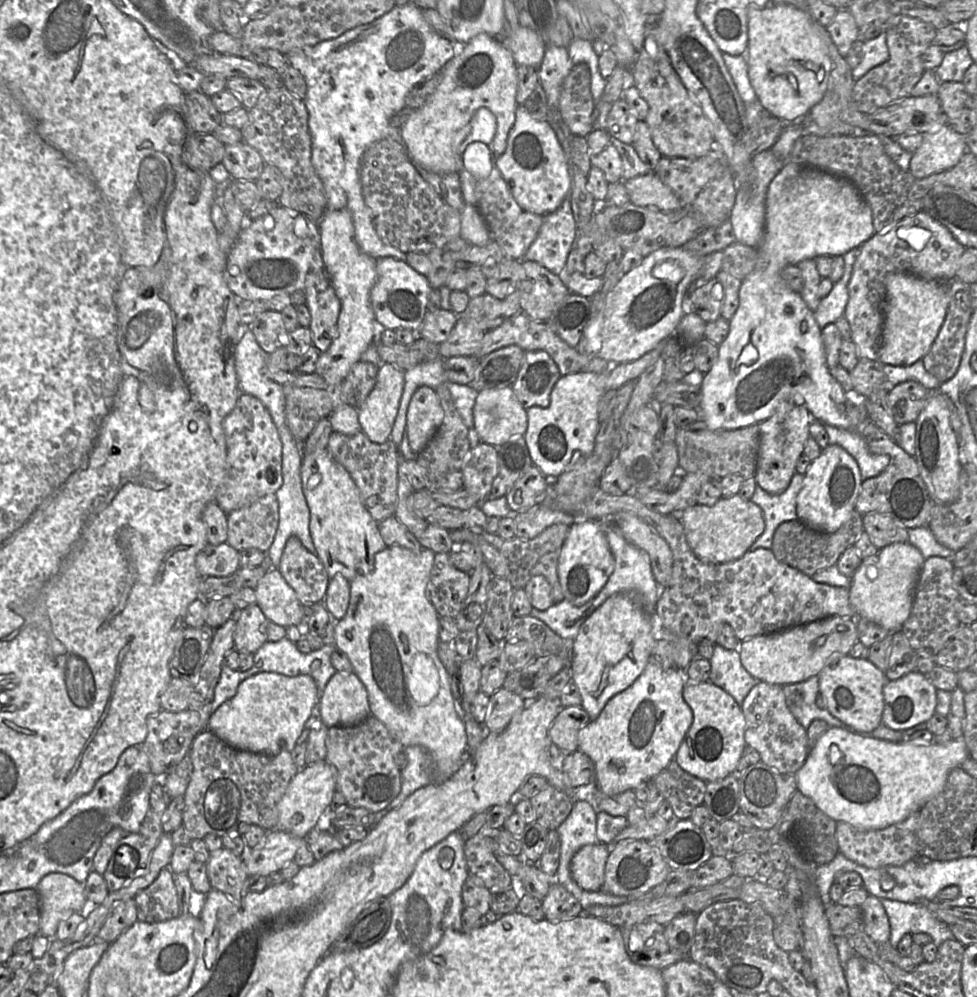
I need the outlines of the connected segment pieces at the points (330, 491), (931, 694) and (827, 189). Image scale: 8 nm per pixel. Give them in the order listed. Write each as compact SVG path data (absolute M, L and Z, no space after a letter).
M328 451L316 458L305 458L301 463L302 489L310 510L310 534L317 556L324 565L329 578L342 574L348 581L365 576L374 570L374 556L387 545L383 541L376 522L362 503L359 490L347 470L335 461Z
M912 671L883 687L882 723L893 730L907 730L927 722L935 713L937 688L928 678Z
M791 161L784 162L784 166L781 168L781 170L778 172L778 174L774 177L774 179L772 180L772 182L770 183L770 185L767 189L766 199L765 199L765 229L764 229L764 236L763 236L762 242L757 248L757 250L758 250L758 261L757 261L756 267L749 275L747 275L741 281L741 286L740 286L740 290L739 290L739 305L738 305L738 308L735 311L734 315L729 320L728 335L725 338L725 340L718 346L719 349L718 349L717 359L716 359L715 363L712 365L712 367L710 368L710 370L707 373L704 374L703 381L700 385L702 398L701 398L701 402L700 402L698 411L699 411L700 416L701 416L700 418L704 420L704 422L706 423L707 427L710 430L733 430L733 429L737 429L737 428L750 426L750 425L753 425L753 424L759 424L760 422L769 418L775 412L775 410L777 409L777 407L780 405L781 402L783 402L787 399L793 399L793 400L802 400L803 404L807 407L811 416L815 420L818 420L821 423L830 424L830 425L838 427L838 428L858 432L863 437L861 430L864 427L864 425L867 424L867 423L873 423L870 420L870 418L868 417L867 411L866 411L864 405L862 404L862 398L865 398L866 396L858 396L857 394L855 394L854 391L846 393L843 390L843 388L841 387L841 385L831 375L830 369L829 369L829 367L826 363L826 357L824 355L824 345L823 345L823 341L822 341L821 328L819 327L819 325L817 324L817 322L814 318L813 311L806 305L806 303L803 301L803 299L802 299L802 297L800 296L799 293L792 291L783 283L783 281L780 278L780 271L788 265L797 265L802 260L815 259L816 257L822 256L822 255L843 256L848 251L850 251L854 248L859 248L867 240L869 240L873 236L873 234L874 234L874 225L873 225L871 208L869 207L869 205L867 204L867 202L865 201L865 199L861 195L860 191L857 189L857 187L852 182L850 182L847 179L836 177L834 175L828 174L826 172L823 172L823 171L815 169L815 168L805 167L805 166L799 165L799 164L791 162Z

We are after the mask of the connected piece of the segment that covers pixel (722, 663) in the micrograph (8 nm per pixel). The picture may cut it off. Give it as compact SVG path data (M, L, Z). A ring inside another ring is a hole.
M716 645L710 659L709 681L729 693L738 705L758 683L743 667L738 649L726 649Z

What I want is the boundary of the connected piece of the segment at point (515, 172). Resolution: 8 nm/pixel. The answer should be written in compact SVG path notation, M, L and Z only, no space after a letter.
M517 105L515 123L509 132L506 150L496 158L496 165L517 203L529 212L546 215L555 211L570 191L569 166L556 133L547 120L534 118L524 105Z

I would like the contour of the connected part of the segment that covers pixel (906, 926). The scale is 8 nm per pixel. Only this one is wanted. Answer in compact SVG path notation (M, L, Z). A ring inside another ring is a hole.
M890 899L881 902L891 926L889 942L896 949L905 934L926 933L938 947L954 938L950 926L937 919L925 904Z

